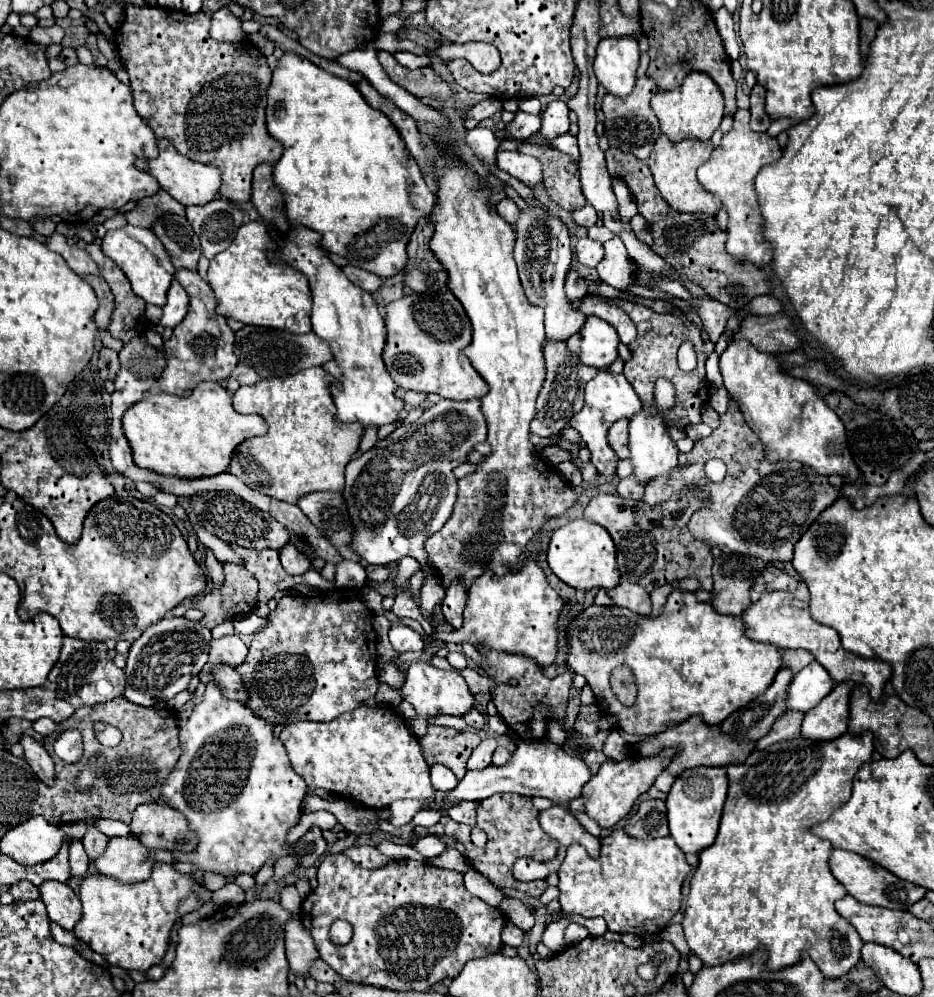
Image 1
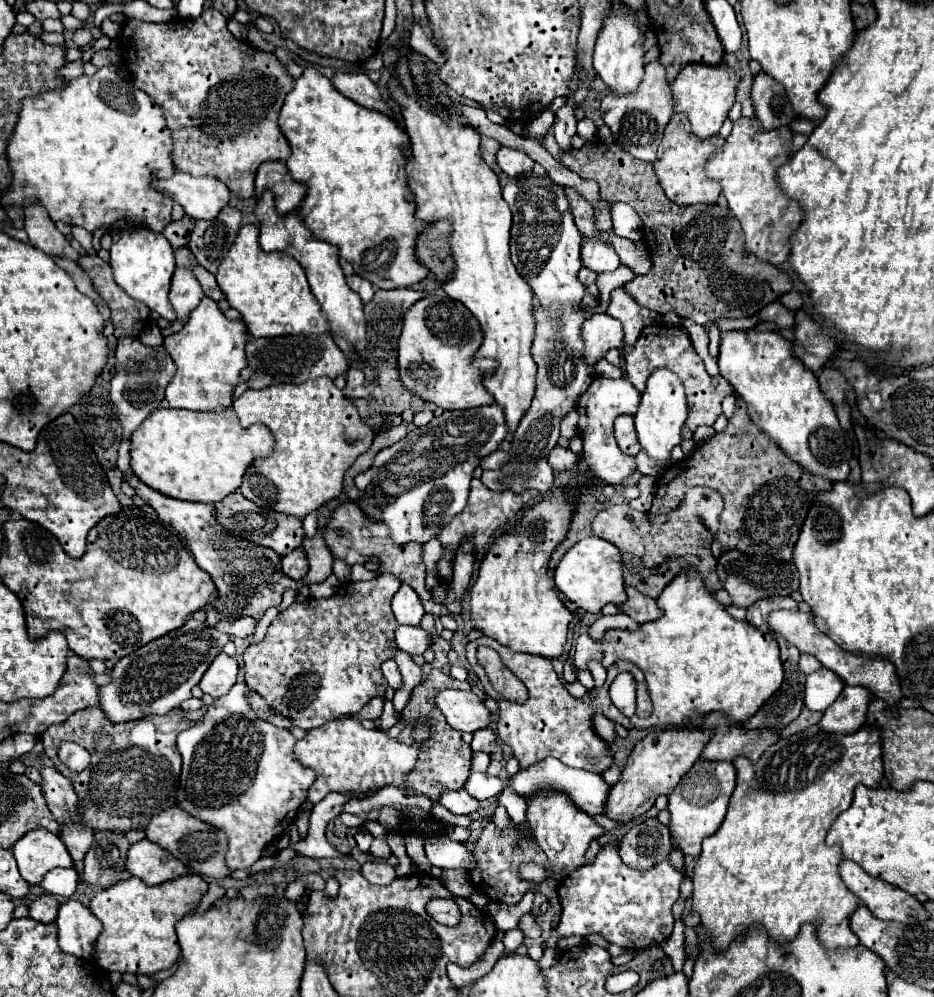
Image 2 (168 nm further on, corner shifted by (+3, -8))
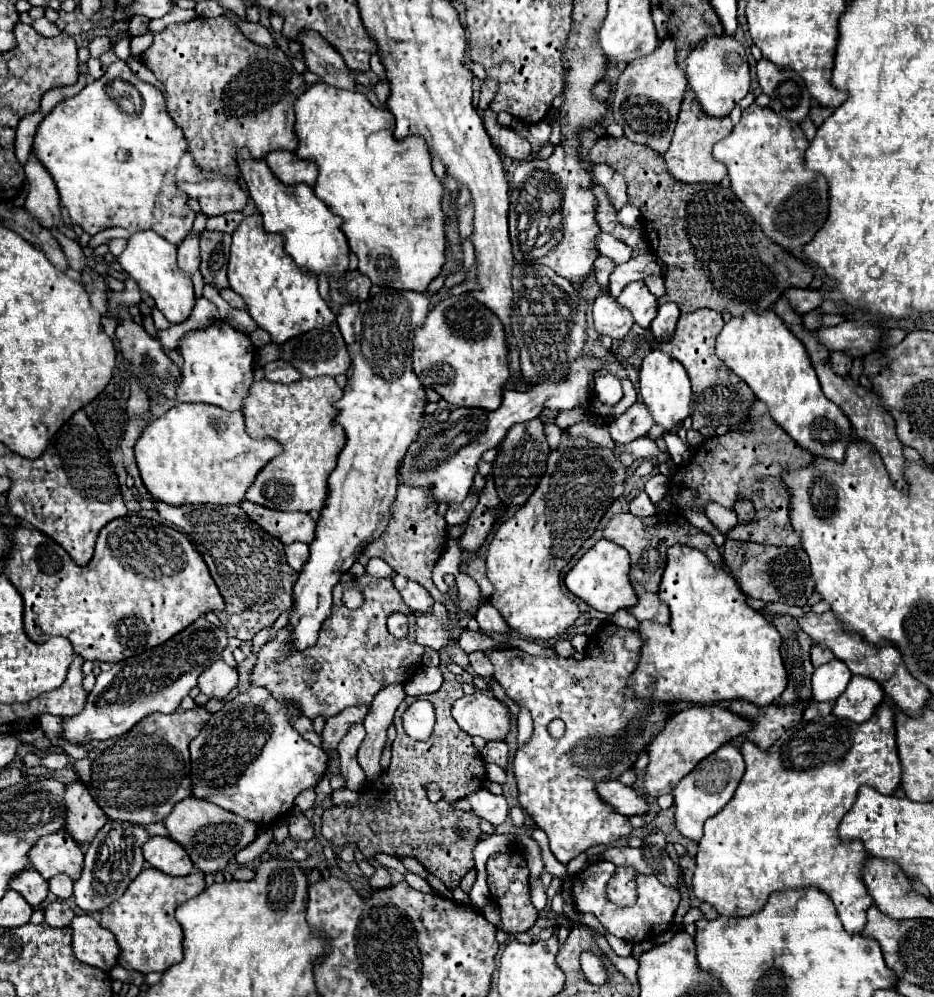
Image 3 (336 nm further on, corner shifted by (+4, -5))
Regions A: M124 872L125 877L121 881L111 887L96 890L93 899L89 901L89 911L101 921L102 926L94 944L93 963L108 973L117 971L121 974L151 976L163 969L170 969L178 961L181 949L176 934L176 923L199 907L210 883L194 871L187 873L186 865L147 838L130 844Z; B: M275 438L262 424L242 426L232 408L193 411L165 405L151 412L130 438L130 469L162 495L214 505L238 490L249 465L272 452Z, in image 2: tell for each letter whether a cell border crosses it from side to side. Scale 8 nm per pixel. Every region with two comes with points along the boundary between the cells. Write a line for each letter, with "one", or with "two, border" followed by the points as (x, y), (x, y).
A: two, border (186, 873), (152, 885), (147, 885), (136, 876), (125, 875)
B: one

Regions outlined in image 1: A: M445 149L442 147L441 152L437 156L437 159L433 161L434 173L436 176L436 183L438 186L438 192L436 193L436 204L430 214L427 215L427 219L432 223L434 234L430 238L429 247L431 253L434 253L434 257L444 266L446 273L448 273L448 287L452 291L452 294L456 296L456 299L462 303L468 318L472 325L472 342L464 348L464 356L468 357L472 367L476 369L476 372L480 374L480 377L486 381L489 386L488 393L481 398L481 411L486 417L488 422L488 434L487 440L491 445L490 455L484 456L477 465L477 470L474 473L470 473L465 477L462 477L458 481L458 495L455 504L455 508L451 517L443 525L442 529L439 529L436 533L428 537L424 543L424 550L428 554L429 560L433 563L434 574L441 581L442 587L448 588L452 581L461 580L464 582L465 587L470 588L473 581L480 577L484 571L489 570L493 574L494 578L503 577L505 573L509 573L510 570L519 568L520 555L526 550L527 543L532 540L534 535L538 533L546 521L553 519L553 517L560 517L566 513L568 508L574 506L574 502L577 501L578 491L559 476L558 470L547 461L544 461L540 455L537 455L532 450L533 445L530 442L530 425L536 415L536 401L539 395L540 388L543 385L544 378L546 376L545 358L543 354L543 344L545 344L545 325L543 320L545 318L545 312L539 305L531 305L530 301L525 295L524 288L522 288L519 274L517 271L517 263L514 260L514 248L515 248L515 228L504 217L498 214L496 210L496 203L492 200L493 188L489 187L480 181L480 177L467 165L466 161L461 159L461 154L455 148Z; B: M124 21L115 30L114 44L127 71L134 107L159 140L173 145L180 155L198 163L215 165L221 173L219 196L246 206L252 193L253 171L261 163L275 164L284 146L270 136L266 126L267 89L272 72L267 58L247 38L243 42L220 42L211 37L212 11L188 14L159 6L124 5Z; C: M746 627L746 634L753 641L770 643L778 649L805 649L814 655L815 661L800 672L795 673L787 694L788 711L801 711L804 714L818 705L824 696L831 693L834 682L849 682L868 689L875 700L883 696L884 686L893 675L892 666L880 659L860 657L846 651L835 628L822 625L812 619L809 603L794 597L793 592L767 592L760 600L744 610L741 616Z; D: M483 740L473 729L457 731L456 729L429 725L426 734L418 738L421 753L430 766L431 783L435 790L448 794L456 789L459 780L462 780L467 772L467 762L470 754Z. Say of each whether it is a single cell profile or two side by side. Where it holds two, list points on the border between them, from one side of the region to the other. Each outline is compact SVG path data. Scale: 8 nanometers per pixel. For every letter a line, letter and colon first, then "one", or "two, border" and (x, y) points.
A: one
B: one
C: two, border (815, 661), (823, 667), (834, 681)
D: two, border (430, 766), (436, 763), (444, 764), (458, 780)

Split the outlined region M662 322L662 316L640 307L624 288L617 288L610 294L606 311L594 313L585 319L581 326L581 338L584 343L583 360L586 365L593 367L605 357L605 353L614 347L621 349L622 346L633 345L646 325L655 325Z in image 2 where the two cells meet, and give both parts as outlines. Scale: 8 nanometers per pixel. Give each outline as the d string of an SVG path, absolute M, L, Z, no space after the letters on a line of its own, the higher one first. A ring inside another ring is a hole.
M617 288L610 294L604 313L622 323L623 346L633 345L646 325L662 322L662 316L640 307L624 288Z
M594 313L585 319L581 326L585 364L593 367L605 357L609 349L614 347L621 349L623 337L622 323L606 313Z

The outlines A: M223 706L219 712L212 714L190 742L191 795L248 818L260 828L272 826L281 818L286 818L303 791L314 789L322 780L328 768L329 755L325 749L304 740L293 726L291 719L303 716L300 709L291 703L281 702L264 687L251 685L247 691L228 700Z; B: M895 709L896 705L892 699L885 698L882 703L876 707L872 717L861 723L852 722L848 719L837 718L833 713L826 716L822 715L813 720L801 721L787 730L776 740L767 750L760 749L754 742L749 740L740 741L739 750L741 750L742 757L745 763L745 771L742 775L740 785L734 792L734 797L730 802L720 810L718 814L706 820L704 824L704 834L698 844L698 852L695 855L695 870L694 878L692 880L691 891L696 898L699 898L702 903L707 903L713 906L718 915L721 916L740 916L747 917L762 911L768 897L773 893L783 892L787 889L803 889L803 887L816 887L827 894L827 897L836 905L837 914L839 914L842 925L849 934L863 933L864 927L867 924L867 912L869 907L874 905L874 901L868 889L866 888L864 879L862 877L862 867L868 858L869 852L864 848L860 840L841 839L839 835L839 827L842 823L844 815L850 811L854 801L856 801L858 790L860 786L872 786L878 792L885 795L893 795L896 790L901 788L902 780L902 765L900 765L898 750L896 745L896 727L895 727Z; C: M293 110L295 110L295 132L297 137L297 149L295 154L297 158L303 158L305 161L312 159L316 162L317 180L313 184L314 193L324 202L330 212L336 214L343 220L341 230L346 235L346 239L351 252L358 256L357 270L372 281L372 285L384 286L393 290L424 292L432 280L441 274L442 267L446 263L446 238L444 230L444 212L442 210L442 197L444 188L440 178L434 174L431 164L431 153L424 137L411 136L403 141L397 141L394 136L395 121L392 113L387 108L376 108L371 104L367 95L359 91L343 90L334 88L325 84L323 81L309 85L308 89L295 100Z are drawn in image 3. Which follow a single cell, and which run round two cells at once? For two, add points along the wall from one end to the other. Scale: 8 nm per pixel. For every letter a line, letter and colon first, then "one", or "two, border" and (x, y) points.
A: one
B: one
C: one

